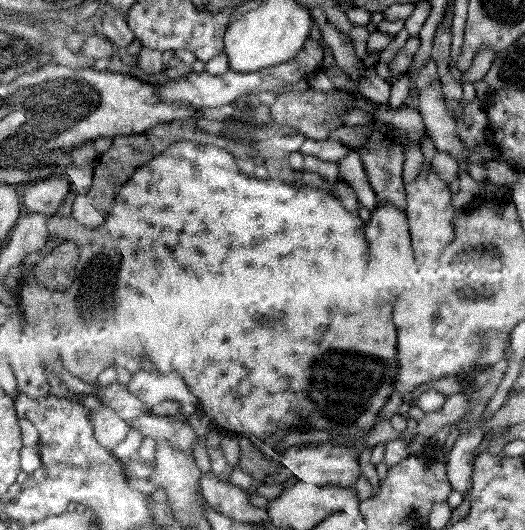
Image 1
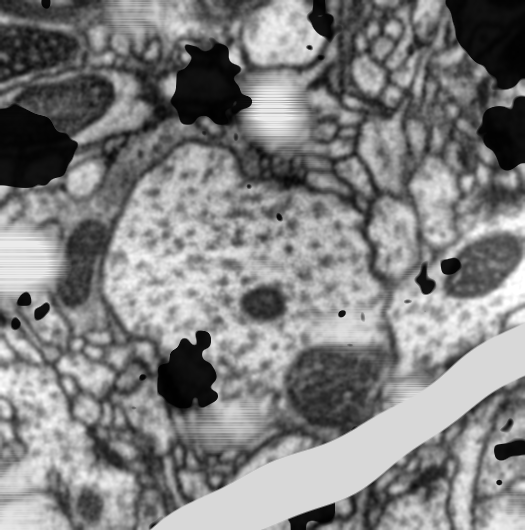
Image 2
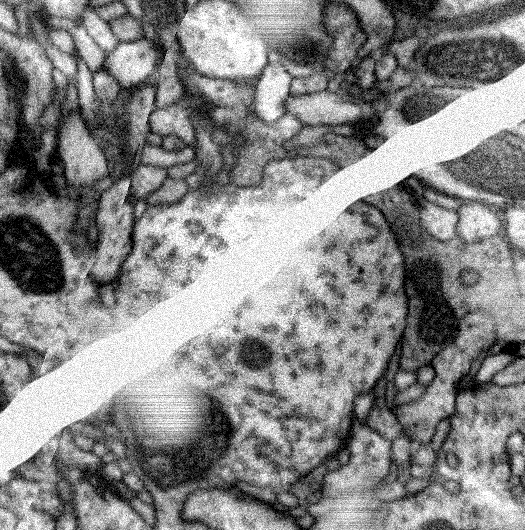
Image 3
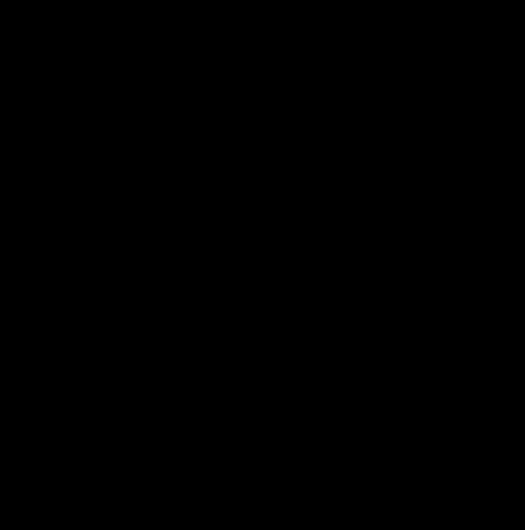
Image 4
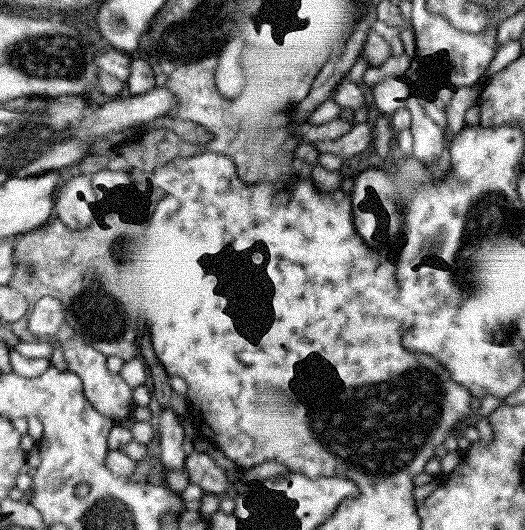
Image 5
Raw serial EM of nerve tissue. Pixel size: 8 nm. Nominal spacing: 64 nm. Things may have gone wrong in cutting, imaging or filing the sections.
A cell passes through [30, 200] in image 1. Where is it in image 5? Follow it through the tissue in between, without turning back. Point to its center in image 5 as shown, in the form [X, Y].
[76, 205]

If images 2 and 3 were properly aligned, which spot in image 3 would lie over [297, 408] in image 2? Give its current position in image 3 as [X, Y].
[213, 460]

